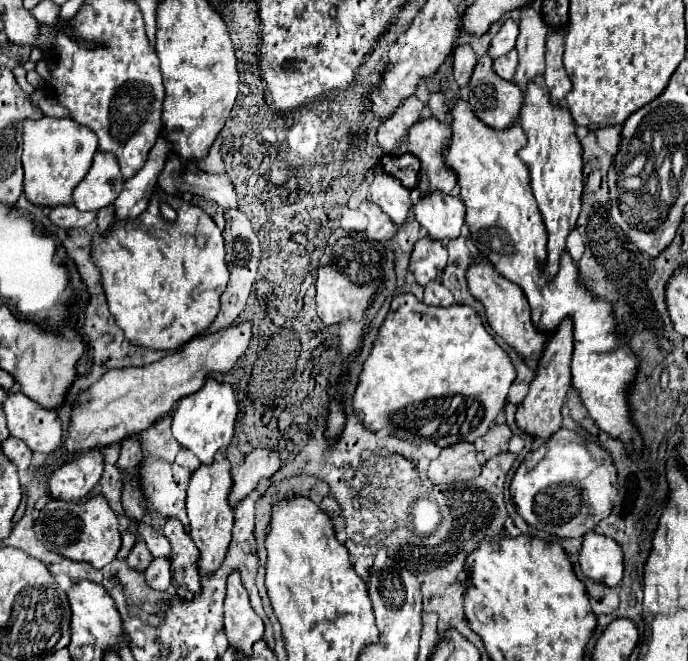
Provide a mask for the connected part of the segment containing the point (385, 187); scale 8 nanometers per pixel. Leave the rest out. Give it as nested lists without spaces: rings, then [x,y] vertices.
[[[374,171],[374,181],[370,185],[370,195],[372,201],[388,213],[388,217],[394,221],[396,227],[402,227],[408,219],[408,213],[412,209],[410,201],[410,191],[402,187],[402,183],[384,171]]]

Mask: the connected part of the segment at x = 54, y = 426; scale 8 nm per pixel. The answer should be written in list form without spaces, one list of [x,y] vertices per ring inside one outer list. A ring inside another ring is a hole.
[[[10,393],[4,401],[8,429],[32,451],[52,453],[62,441],[62,427],[56,411],[40,407],[24,393]]]

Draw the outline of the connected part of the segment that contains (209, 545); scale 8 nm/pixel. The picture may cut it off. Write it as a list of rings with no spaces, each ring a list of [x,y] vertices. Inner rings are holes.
[[[222,451],[216,453],[214,463],[210,465],[200,465],[188,485],[188,497],[186,497],[186,507],[188,507],[188,519],[190,519],[190,537],[194,545],[200,549],[200,573],[208,575],[216,571],[226,555],[226,549],[232,539],[232,525],[234,525],[234,507],[228,503],[230,487],[232,487],[232,465],[228,463],[226,455]]]

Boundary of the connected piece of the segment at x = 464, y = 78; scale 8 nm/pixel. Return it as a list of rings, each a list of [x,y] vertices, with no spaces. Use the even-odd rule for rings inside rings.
[[[460,45],[454,49],[452,57],[454,57],[454,79],[460,87],[466,87],[472,75],[472,69],[476,65],[476,55],[470,45]]]

